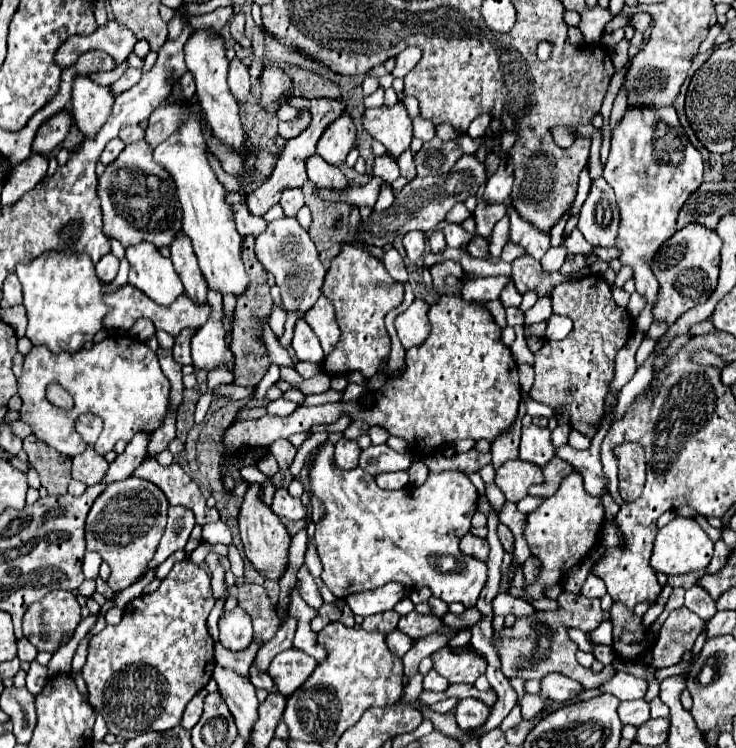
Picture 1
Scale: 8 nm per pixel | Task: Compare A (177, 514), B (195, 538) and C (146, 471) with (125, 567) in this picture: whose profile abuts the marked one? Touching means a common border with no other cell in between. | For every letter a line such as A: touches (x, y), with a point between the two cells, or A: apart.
A: touches (157, 544)
B: apart
C: touches (155, 485)

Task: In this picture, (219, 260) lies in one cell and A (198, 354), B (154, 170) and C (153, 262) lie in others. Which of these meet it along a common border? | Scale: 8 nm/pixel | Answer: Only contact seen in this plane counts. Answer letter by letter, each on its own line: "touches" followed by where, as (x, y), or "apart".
A: touches (215, 290)
B: touches (174, 186)
C: apart

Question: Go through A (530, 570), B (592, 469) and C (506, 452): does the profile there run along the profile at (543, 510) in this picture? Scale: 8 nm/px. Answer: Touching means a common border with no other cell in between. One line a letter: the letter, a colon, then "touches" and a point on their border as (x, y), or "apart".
A: touches (539, 570)
B: touches (584, 485)
C: apart

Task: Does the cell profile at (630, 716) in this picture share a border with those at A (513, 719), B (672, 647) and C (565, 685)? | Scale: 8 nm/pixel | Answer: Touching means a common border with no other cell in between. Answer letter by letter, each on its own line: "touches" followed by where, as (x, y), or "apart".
A: apart
B: apart
C: apart

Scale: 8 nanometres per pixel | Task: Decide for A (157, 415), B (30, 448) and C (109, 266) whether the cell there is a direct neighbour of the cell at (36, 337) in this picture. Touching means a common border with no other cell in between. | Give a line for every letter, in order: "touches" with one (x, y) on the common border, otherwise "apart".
A: touches (56, 353)
B: apart
C: touches (98, 277)

